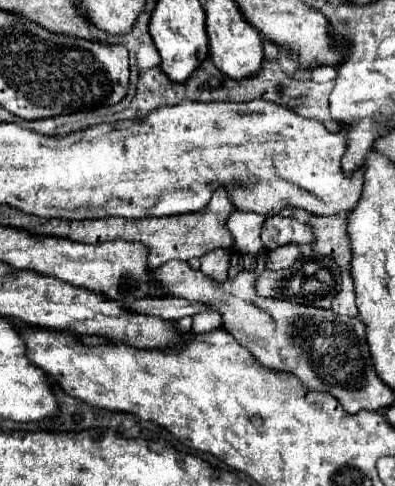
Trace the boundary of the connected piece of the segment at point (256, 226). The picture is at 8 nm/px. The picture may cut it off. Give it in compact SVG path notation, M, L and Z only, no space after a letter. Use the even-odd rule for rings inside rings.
M235 210L231 216L229 216L229 230L235 238L235 246L241 254L253 254L253 256L259 256L265 252L265 246L259 238L259 232L261 232L261 226L265 222L265 216L261 214L255 214L255 212L241 212L241 210Z

